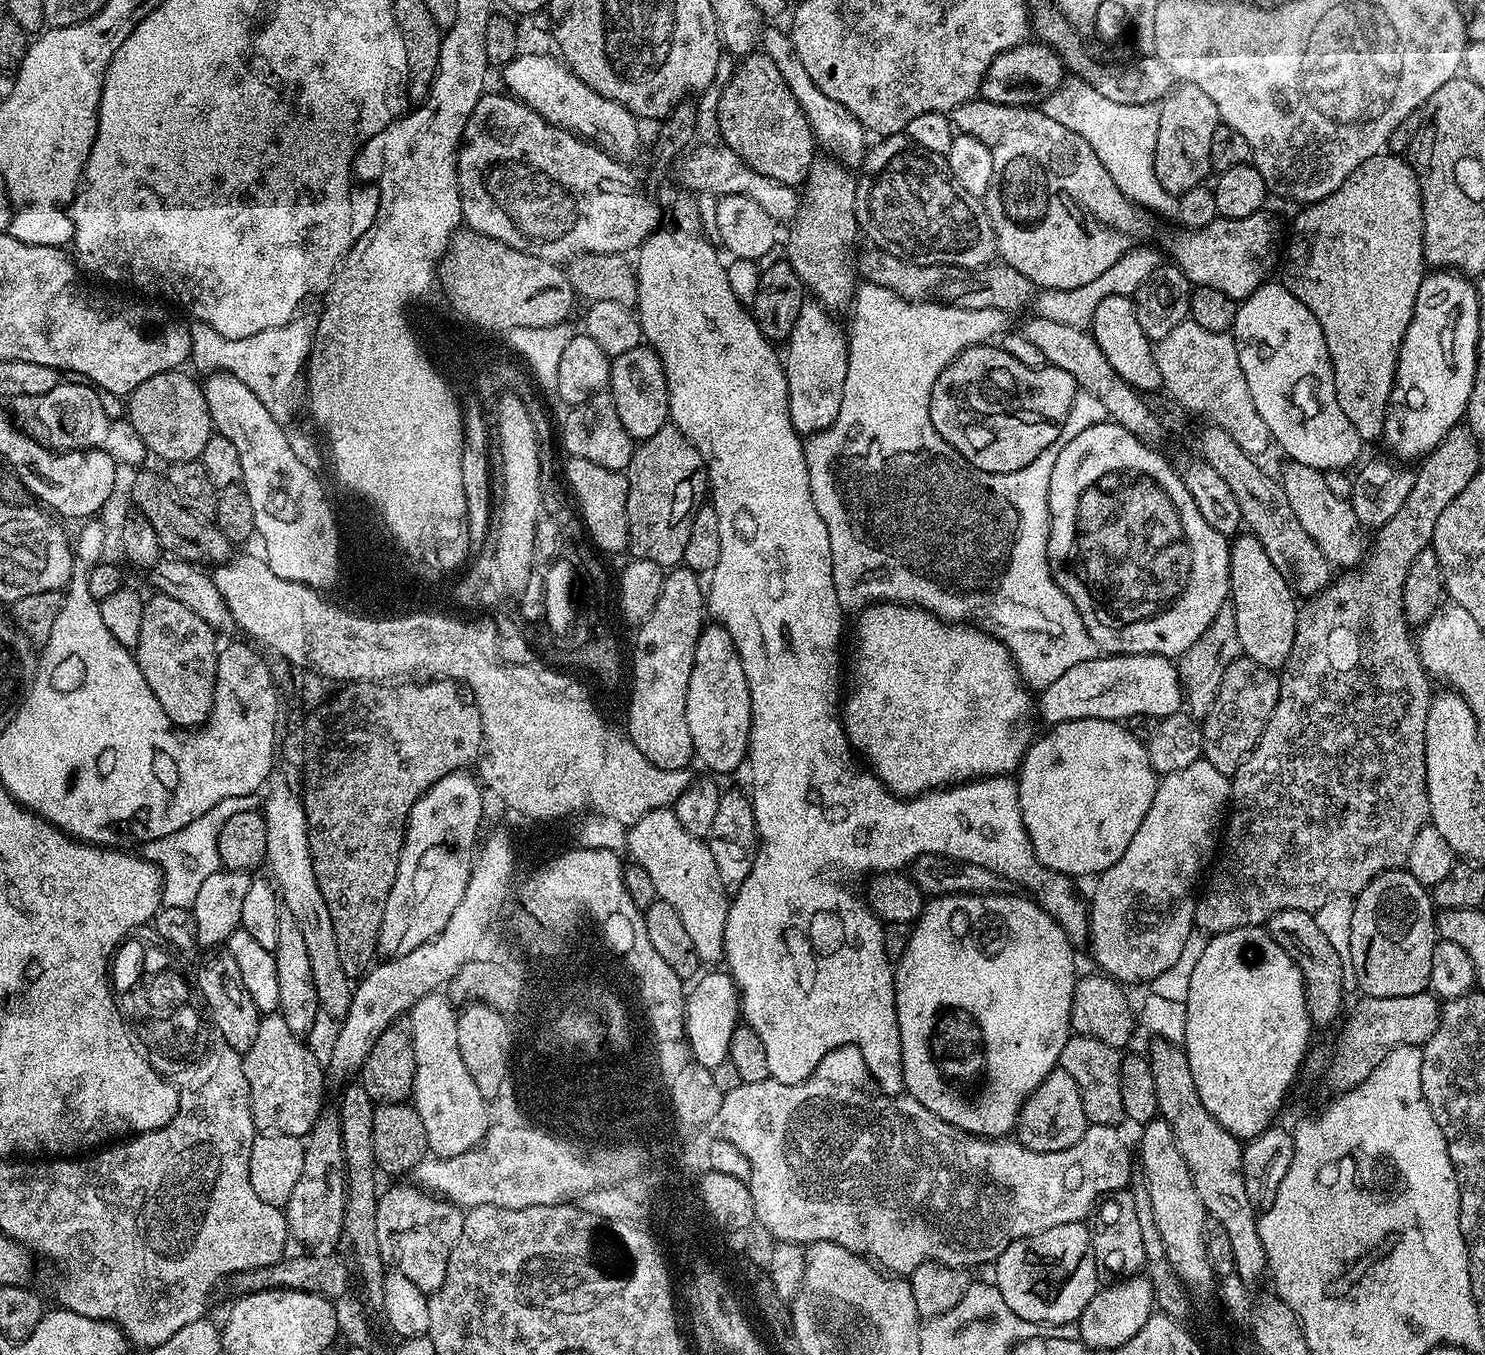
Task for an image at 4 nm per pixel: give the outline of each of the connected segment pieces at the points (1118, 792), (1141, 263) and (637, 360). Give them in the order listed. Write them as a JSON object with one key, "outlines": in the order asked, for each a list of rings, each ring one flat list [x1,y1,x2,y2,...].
{"outlines":[[[1078,718,1053,724,1047,730,1041,740,1033,739,1018,769,1022,822,1042,866,1073,878,1095,877,1126,854,1126,846,1130,846,1150,802,1154,802,1158,773,1150,766,1147,743,1119,720]],[[1137,246,1126,254,1122,254,1122,258,1118,258,1118,262,1114,262,1114,266,1110,266,1110,270,1098,274,1098,278,1094,278,1094,282,1086,282,1086,286,1078,286,1074,290,1049,288,1041,291,1034,300,1035,311,1039,315,1050,317,1054,322,1066,322,1068,326,1087,329,1094,318,1094,310,1098,310,1098,302,1102,302,1102,298,1134,297,1139,287,1150,278,1156,268,1160,267,1162,259,1159,254,1152,248,1144,247]],[[641,342,634,350,626,350,626,354,611,357,611,361,612,373,608,379,608,388,614,398,618,418,622,426,626,426,626,434,630,434,636,442,658,434,658,430,662,430,662,426,670,420,668,383,658,354,647,343]]]}

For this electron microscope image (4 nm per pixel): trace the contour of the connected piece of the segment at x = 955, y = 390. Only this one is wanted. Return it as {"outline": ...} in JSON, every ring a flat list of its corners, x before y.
{"outline":[[991,343,976,344,973,348,967,348,942,374,938,374,938,382,934,382,930,394,930,418,934,430,942,434,942,438,954,450,958,450,960,456,964,456,978,470,983,472,1017,472,1042,450,1046,450,1051,444,1056,443,1058,434,1070,414,1070,406,1074,402,1074,394,1078,385,1066,370,1045,366,1031,368,1026,362,1006,354,1002,346,992,348]]}

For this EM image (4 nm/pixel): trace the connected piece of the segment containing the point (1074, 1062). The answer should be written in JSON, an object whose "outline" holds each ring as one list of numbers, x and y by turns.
{"outline":[[1069,1035,1066,1046,1062,1046,1062,1054,1060,1055,1059,1067,1066,1070,1066,1074,1070,1074,1070,1078,1074,1078,1074,1082,1078,1082,1078,1090,1082,1094,1082,1110,1086,1110,1086,1118,1089,1124,1110,1124,1120,1126,1120,1123,1125,1123,1124,1107,1122,1106,1122,1090,1120,1089,1120,1057,1121,1053,1115,1048,1106,1046,1106,1042,1098,1042,1098,1038,1090,1038,1089,1036]]}

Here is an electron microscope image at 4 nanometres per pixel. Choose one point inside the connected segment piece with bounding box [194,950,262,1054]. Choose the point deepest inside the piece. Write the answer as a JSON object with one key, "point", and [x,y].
{"point":[233,1013]}

